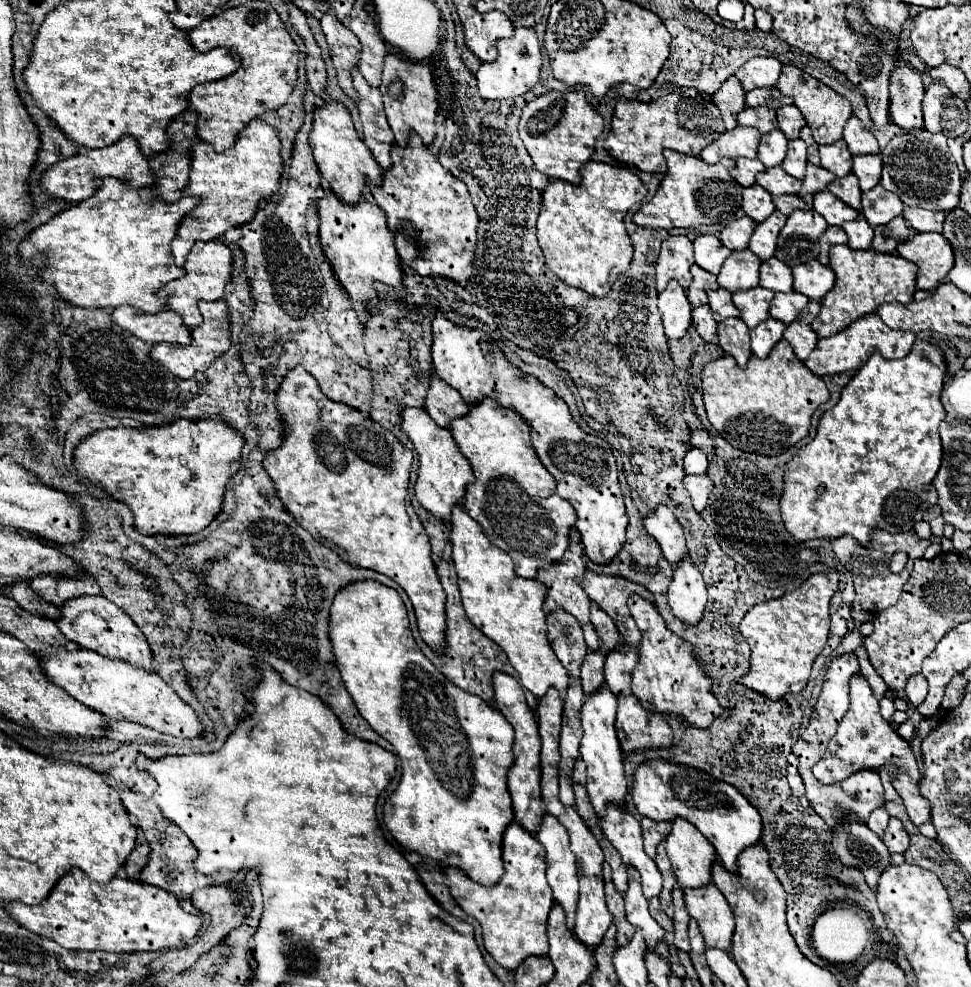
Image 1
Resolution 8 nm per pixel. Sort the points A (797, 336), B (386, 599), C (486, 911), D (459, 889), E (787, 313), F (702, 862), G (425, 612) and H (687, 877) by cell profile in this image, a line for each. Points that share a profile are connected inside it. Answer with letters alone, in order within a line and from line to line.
A
B
C D
E
F H
G

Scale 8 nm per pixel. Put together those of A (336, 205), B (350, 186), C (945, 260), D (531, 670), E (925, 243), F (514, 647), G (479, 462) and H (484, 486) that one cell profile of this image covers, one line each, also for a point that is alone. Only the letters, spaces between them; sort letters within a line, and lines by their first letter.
A
B
C E
D F
G H

